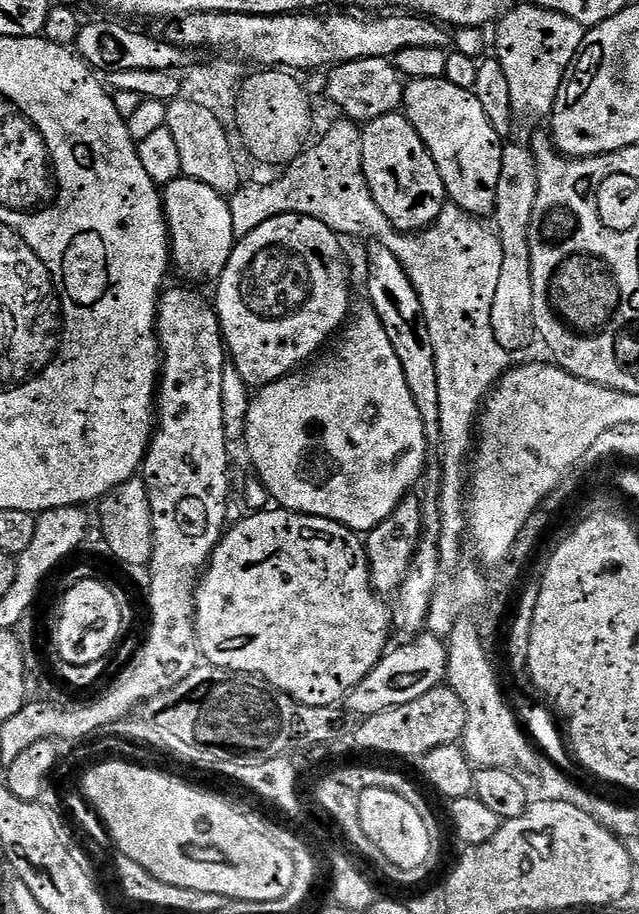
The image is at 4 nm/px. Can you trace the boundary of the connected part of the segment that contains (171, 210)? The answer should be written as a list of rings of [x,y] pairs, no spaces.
[[[179,178],[163,189],[164,214],[168,217],[168,231],[170,233],[170,260],[188,280],[219,281],[220,275],[232,257],[233,247],[238,239],[236,227],[232,221],[232,205],[221,193],[197,180]]]

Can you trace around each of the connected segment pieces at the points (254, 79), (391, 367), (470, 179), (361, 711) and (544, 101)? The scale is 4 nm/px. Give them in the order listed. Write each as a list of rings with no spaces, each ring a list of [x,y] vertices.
[[[256,70],[253,76],[245,75],[236,93],[234,125],[240,131],[241,142],[260,164],[287,166],[309,147],[312,104],[294,77],[288,70]]]
[[[364,306],[354,320],[355,316],[352,328],[350,324],[343,329],[344,341],[333,360],[309,363],[257,391],[260,393],[248,408],[244,440],[256,467],[255,475],[279,507],[330,518],[354,532],[367,534],[390,518],[410,490],[421,483],[430,460],[430,443],[398,355],[378,314],[371,306]]]
[[[443,78],[438,80],[408,80],[403,91],[403,115],[418,130],[422,142],[430,150],[442,174],[448,200],[477,218],[495,213],[499,175],[505,145],[475,91],[454,86]]]
[[[424,635],[409,639],[412,641],[401,648],[393,647],[385,651],[384,657],[374,666],[374,670],[370,670],[370,674],[366,674],[366,678],[362,678],[356,688],[350,689],[346,697],[346,708],[351,715],[353,712],[356,718],[373,716],[382,710],[414,702],[414,698],[422,698],[426,690],[434,690],[445,683],[448,674],[447,643],[436,636]]]
[[[534,2],[517,3],[511,11],[497,21],[496,38],[492,48],[508,88],[511,110],[518,116],[552,113],[561,82],[575,64],[584,46],[587,29],[558,11],[548,11]]]

